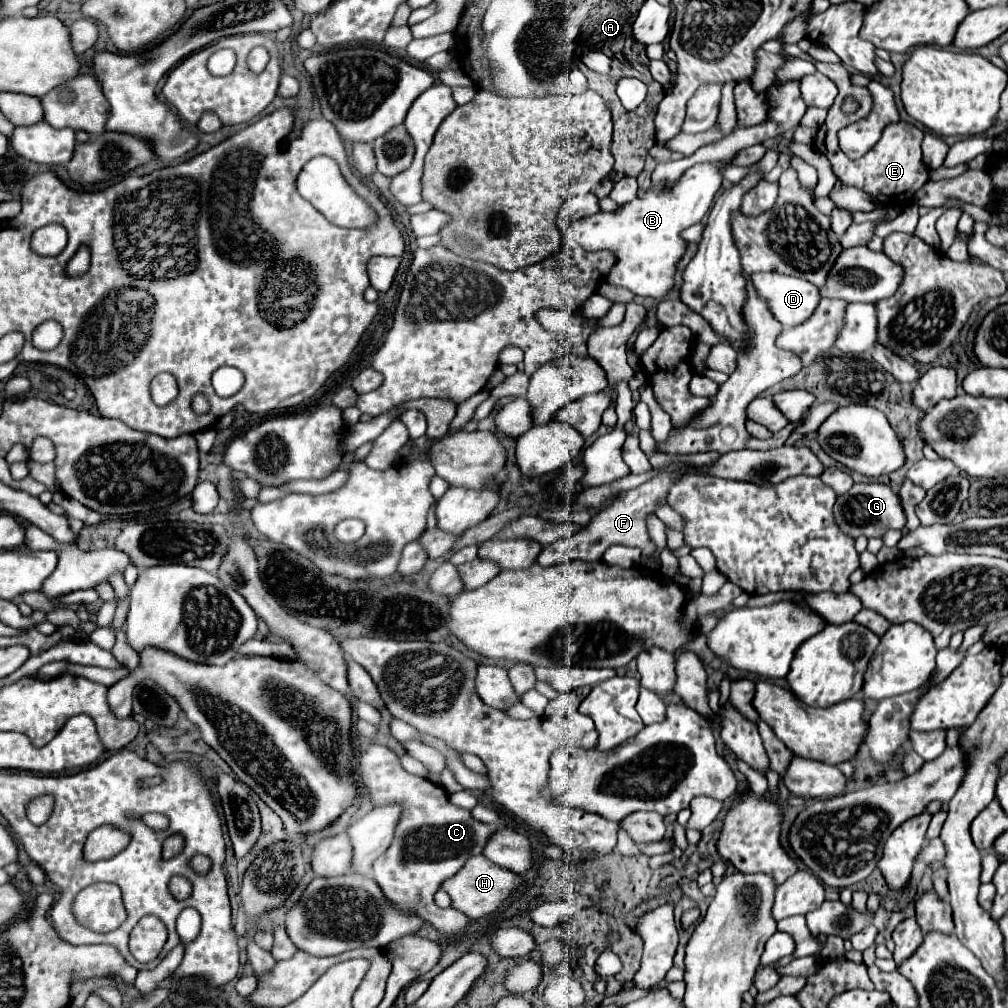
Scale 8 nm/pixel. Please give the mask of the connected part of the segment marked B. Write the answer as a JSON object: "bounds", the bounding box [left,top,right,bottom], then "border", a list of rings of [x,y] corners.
{"bounds":[574,157,734,297],"border":[[[734,157],[724,161],[698,163],[690,167],[682,175],[682,179],[678,179],[672,191],[652,193],[650,189],[646,197],[630,201],[614,213],[600,211],[596,215],[576,221],[574,239],[578,239],[578,243],[586,251],[598,251],[598,249],[614,251],[616,265],[608,275],[608,283],[626,287],[642,297],[664,297],[666,291],[674,285],[676,263],[684,255],[686,247],[686,241],[680,237],[680,231],[684,231],[694,223],[700,223],[704,215],[708,215],[714,203],[714,195],[722,187],[722,169],[732,165],[732,159]]]}

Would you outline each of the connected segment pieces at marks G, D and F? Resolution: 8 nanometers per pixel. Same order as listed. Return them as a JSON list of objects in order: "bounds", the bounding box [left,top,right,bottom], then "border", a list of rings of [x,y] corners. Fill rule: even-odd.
[{"bounds":[834,481,906,537],"border":[[[880,481],[854,483],[854,487],[848,493],[838,497],[834,505],[834,517],[838,527],[842,527],[842,531],[854,537],[882,537],[888,529],[902,529],[906,523],[898,495],[886,483]]]},{"bounds":[752,271,820,327],"border":[[[774,271],[754,273],[752,279],[758,295],[770,301],[770,311],[774,311],[784,327],[796,327],[808,321],[820,303],[820,289],[806,279]]]},{"bounds":[538,475,678,567],"border":[[[662,475],[662,479],[652,479],[650,483],[644,483],[642,487],[636,487],[632,491],[622,493],[618,499],[610,503],[610,507],[602,509],[598,515],[592,517],[592,521],[578,531],[576,535],[558,539],[550,545],[542,547],[542,553],[538,555],[538,563],[542,567],[550,567],[556,563],[566,563],[566,561],[600,561],[604,551],[610,545],[626,545],[626,547],[640,547],[642,555],[652,555],[656,551],[656,545],[650,541],[648,531],[646,531],[646,515],[654,511],[656,503],[660,499],[666,499],[666,491],[670,489],[670,483],[676,481],[678,475]]]}]

